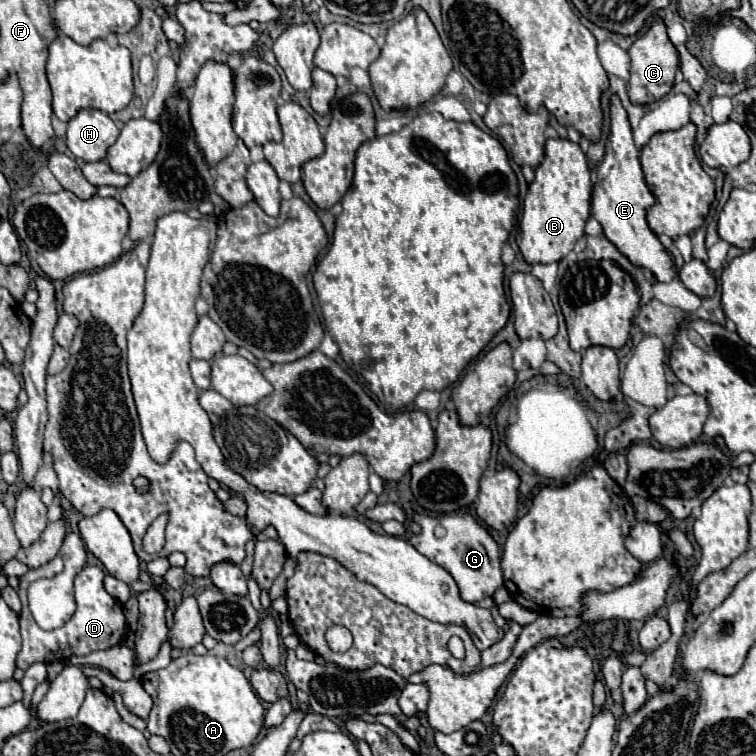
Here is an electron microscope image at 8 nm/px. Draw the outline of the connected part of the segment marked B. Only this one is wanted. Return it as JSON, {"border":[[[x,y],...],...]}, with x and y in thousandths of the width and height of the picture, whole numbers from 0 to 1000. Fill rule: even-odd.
{"border":[[[725,184],[722,208],[709,221],[709,234],[693,263],[693,279],[683,313],[693,345],[701,351],[735,348],[751,337],[759,321],[772,311],[772,298],[780,287],[780,263],[780,224],[767,192],[759,192],[751,184]]]}

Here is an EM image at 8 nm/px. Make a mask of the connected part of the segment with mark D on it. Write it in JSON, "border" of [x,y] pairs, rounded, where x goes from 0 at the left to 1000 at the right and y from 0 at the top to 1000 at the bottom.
{"border":[[[74,734],[63,747],[37,755],[34,761],[29,761],[26,769],[26,795],[29,795],[29,811],[26,811],[26,837],[29,837],[29,858],[24,864],[24,882],[29,888],[34,888],[42,877],[66,877],[66,874],[82,874],[85,869],[93,866],[116,866],[122,861],[130,858],[146,858],[148,853],[156,853],[161,848],[161,840],[167,835],[167,824],[164,824],[164,811],[161,811],[161,800],[146,790],[135,774],[138,766],[138,755],[127,747],[114,747],[98,766],[98,787],[101,787],[101,808],[93,816],[90,824],[85,824],[77,832],[69,835],[58,835],[48,827],[40,806],[37,806],[37,774],[50,769],[50,766],[66,766],[71,761],[77,761],[85,753],[82,737]]]}

